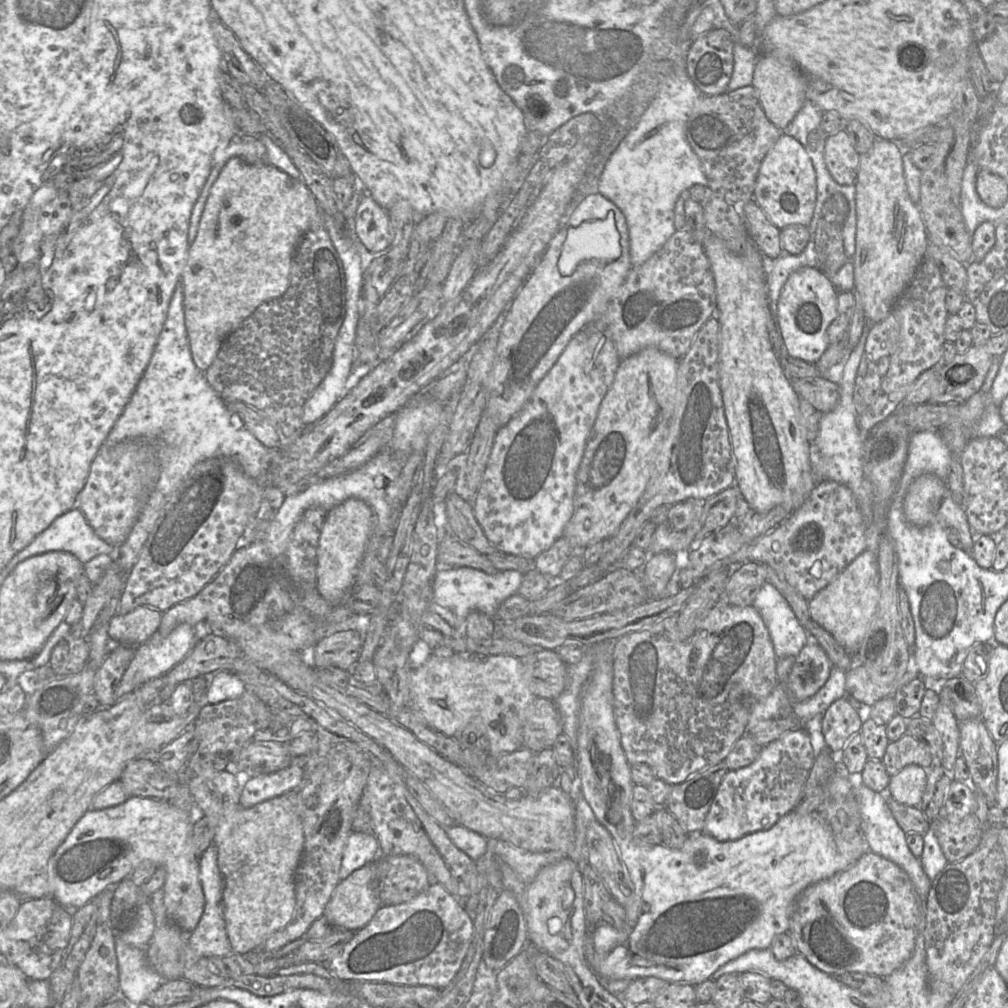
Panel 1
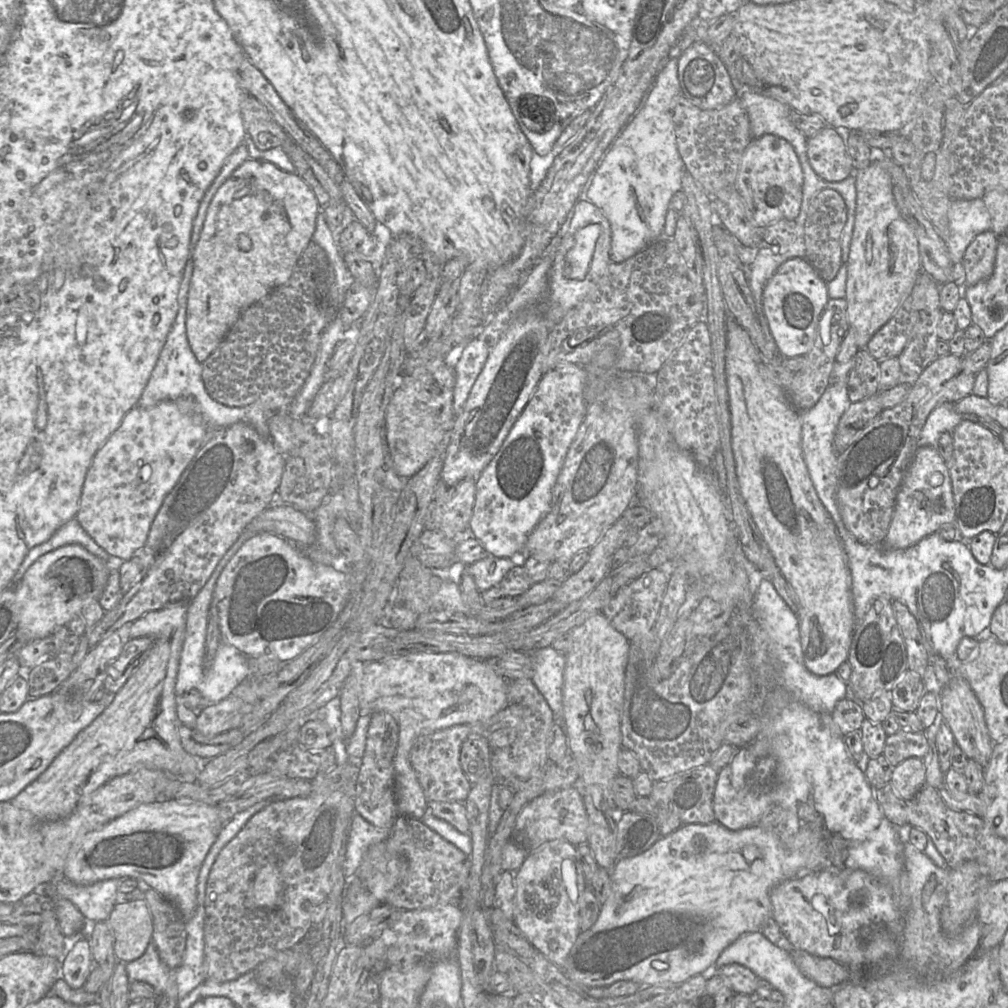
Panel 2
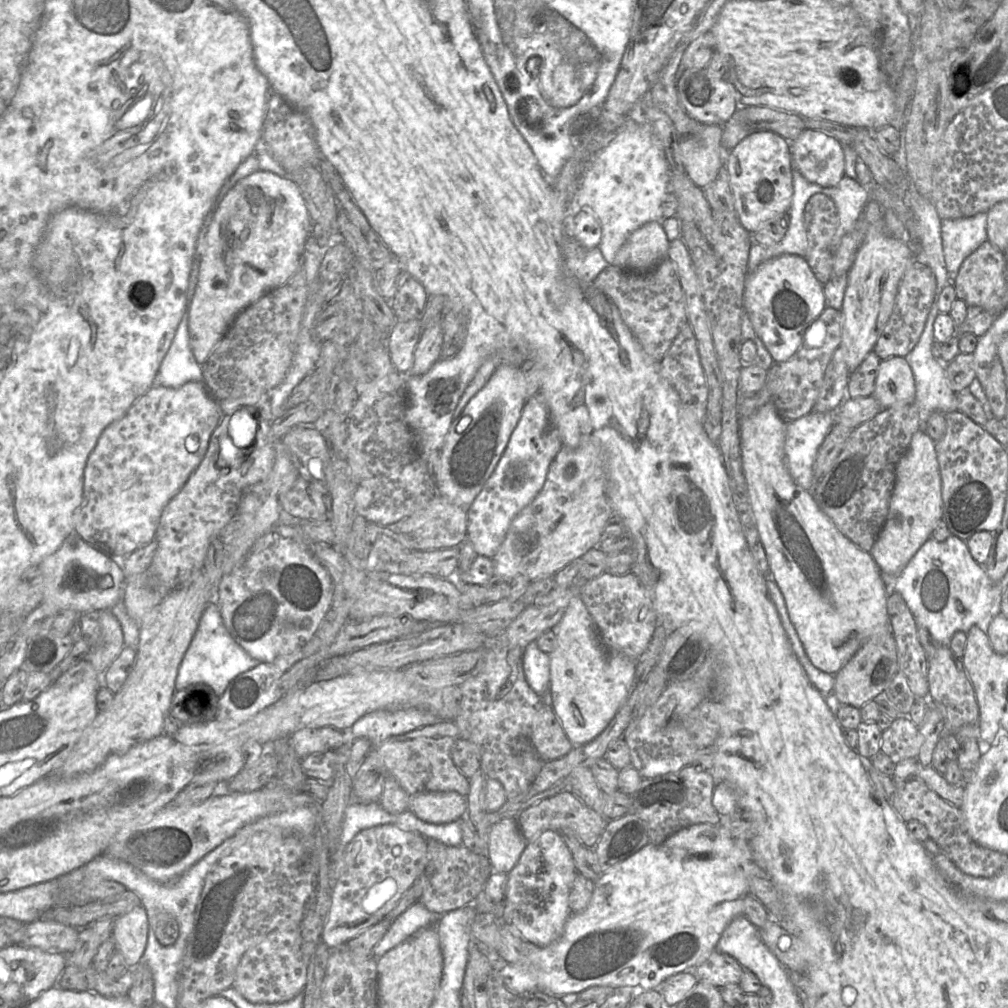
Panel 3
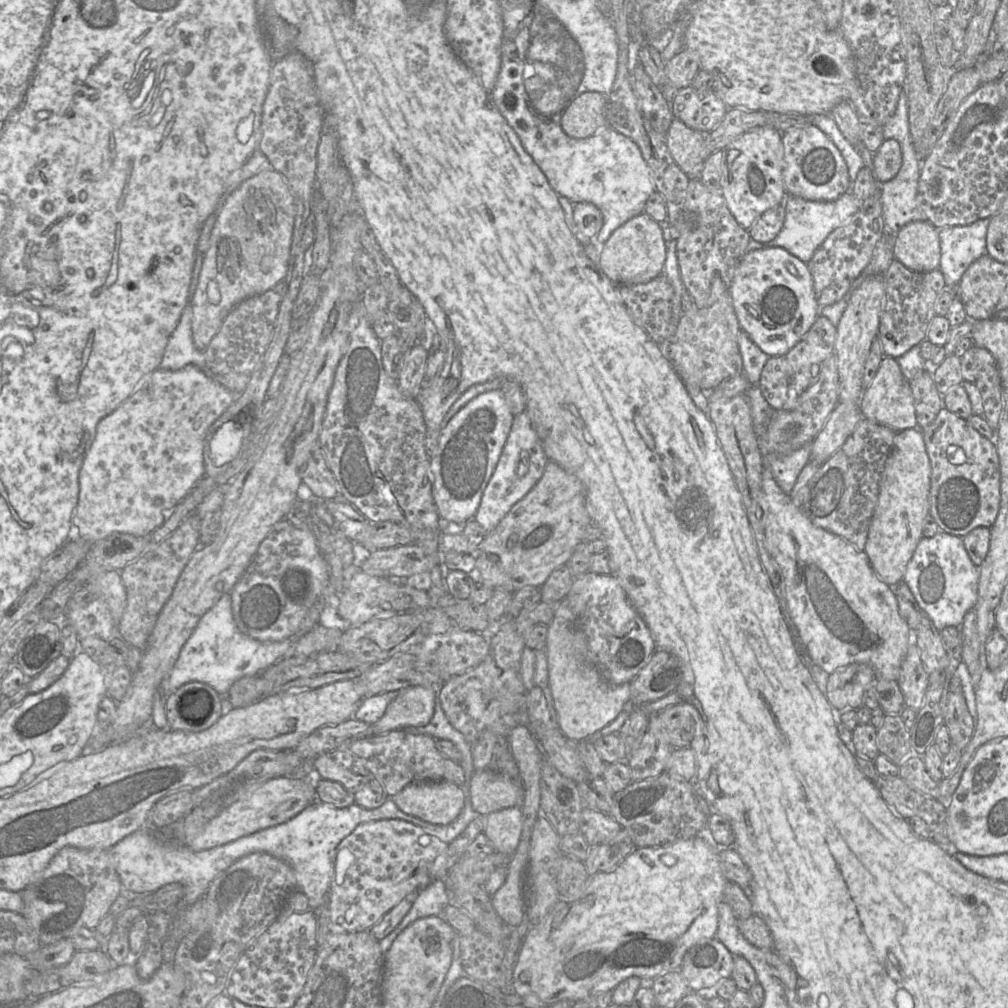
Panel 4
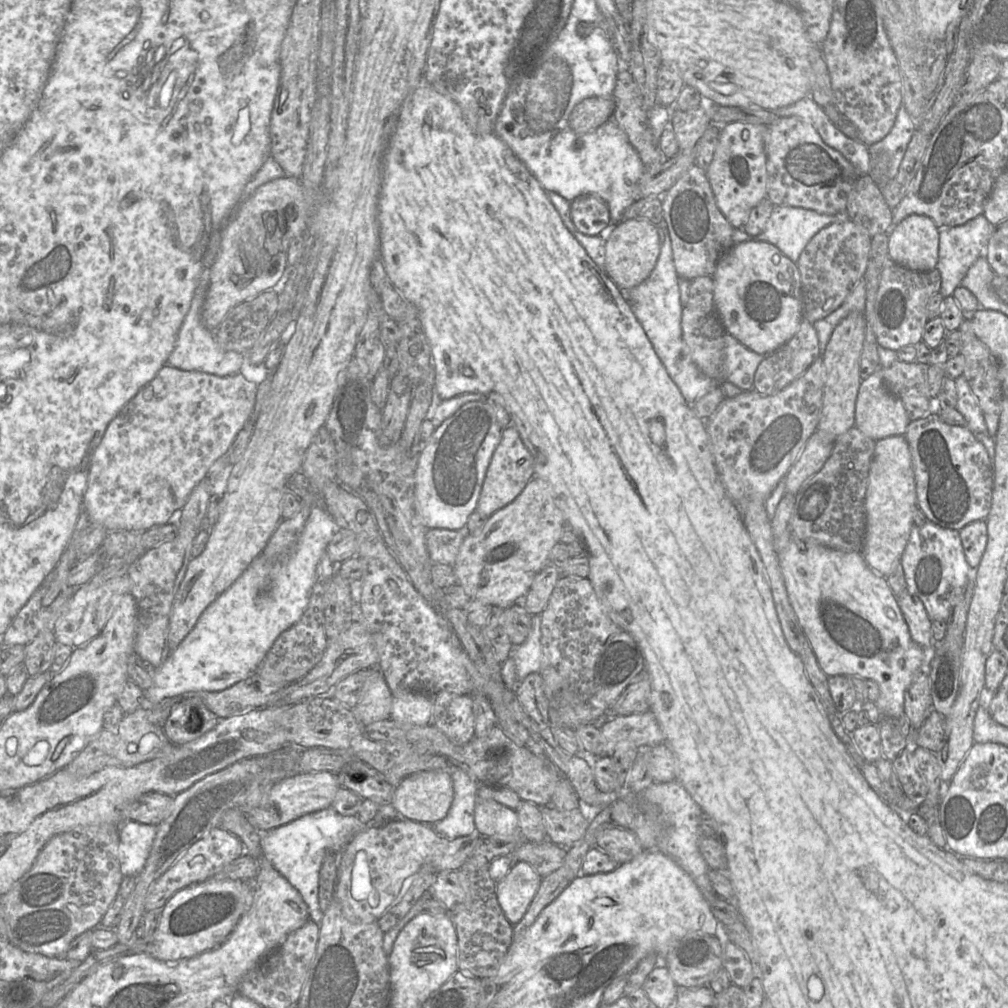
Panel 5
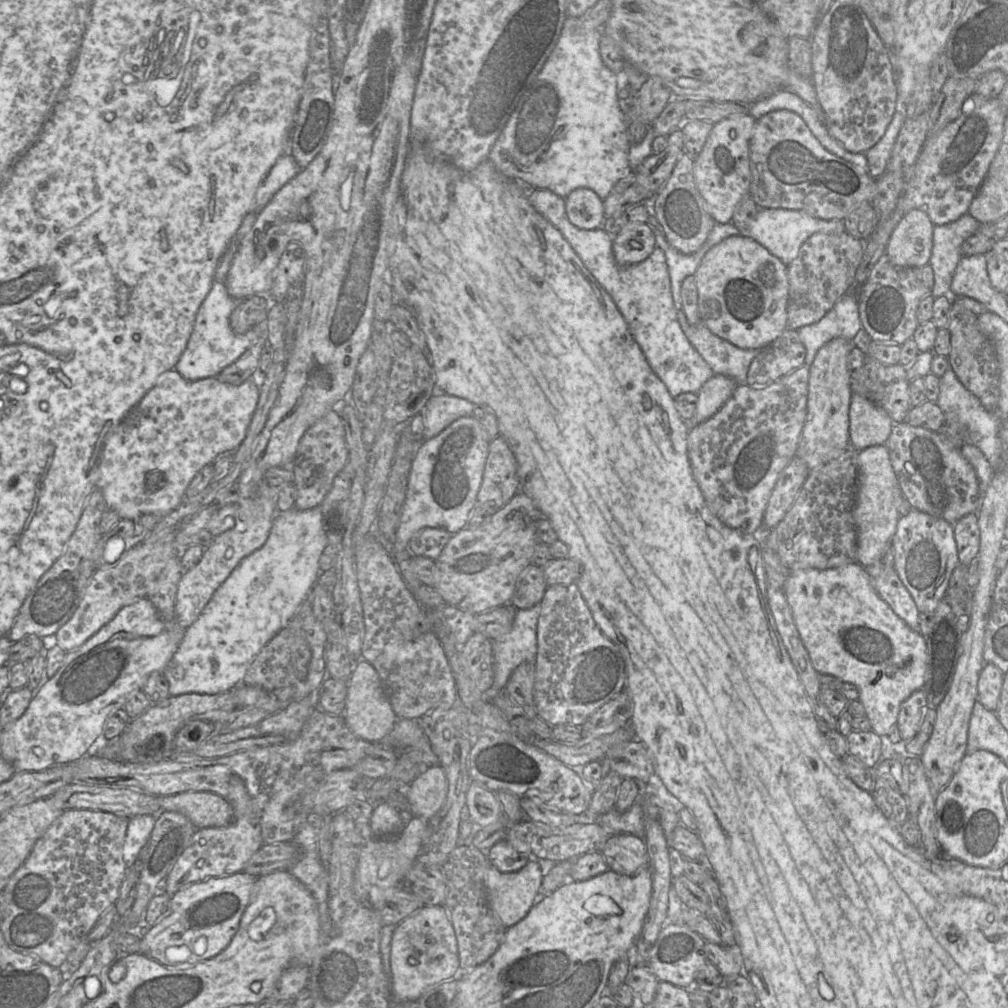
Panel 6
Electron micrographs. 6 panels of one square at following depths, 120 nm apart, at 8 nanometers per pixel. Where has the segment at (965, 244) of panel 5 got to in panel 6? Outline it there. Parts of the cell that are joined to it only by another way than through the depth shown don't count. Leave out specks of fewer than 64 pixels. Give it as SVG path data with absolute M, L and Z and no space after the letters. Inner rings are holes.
M968 213L953 222L934 225L929 260L929 265L934 272L934 286L931 294L934 298L950 294L955 269L963 257L962 243L976 234L981 225Z

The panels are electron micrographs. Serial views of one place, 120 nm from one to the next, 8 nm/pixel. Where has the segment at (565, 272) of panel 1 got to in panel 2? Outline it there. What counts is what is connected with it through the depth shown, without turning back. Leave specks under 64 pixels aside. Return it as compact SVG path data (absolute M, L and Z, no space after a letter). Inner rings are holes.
M589 224L577 231L575 244L566 257L565 272L569 278L583 279L589 270L601 227Z

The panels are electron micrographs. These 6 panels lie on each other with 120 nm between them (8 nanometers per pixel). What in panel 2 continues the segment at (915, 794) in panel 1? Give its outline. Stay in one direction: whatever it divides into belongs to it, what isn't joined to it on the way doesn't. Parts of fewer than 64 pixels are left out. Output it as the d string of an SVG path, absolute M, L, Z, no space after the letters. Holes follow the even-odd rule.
M910 757L894 767L891 785L896 795L904 800L913 799L926 784L926 767L922 759Z

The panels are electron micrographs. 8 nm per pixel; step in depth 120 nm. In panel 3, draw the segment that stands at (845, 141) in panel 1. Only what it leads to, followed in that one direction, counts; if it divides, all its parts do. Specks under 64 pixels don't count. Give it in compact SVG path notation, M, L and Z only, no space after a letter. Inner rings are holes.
M803 130L790 142L793 169L809 182L833 187L845 175L843 145L818 130Z

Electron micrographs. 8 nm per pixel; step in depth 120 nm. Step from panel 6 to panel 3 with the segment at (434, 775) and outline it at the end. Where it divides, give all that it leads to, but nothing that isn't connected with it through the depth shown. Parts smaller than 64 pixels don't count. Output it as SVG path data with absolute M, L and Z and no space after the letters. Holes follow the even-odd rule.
M455 791L415 793L409 795L407 811L429 823L449 823L465 816L467 800Z

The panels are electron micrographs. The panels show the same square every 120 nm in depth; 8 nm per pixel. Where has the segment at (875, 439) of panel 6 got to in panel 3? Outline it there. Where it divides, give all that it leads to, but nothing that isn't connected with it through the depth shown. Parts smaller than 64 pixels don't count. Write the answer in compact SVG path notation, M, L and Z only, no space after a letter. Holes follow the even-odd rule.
M905 357L880 361L873 394L883 409L915 402L915 380Z

